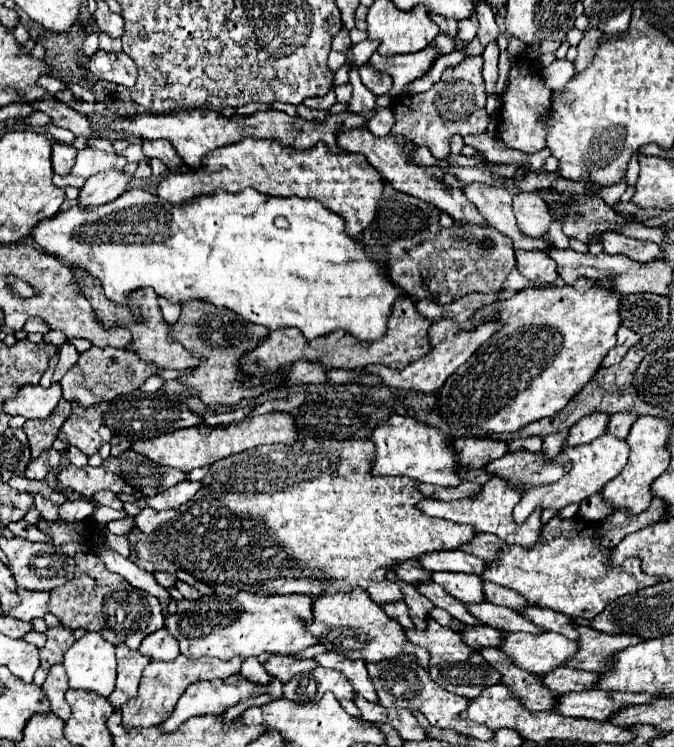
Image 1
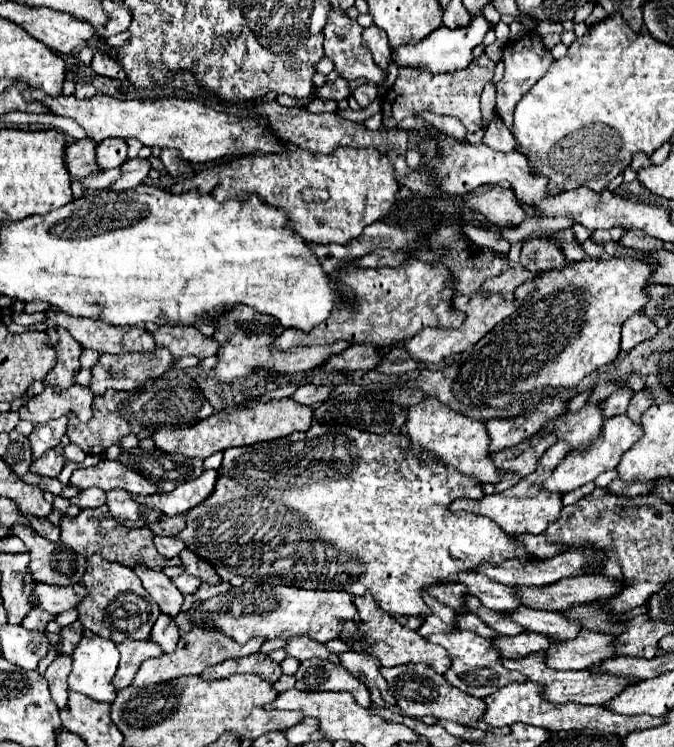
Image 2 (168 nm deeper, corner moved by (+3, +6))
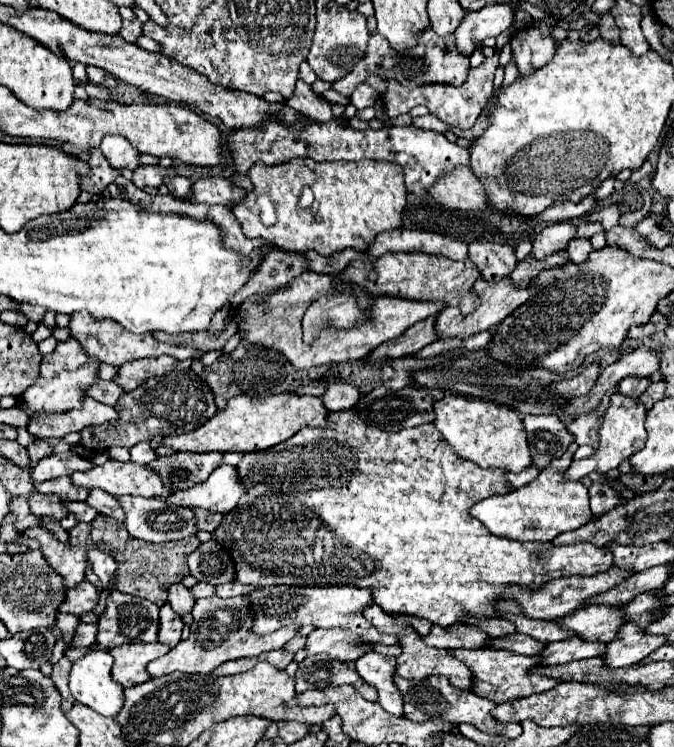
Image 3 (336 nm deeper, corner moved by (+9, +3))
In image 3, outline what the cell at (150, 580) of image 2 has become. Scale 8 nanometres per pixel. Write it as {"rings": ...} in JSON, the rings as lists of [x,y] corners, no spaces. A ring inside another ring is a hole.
{"rings":[[[174,585],[168,591],[168,603],[174,607],[178,615],[186,615],[194,607],[194,595],[184,585]]]}

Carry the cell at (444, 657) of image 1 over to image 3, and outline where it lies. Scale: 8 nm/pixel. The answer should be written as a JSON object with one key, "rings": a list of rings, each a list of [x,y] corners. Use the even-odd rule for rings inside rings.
{"rings":[[[454,649],[450,653],[456,659],[460,659],[462,663],[466,663],[470,667],[470,671],[474,673],[472,691],[480,697],[494,701],[494,703],[506,703],[506,701],[522,699],[522,697],[528,697],[534,693],[544,693],[560,683],[558,679],[530,673],[532,667],[540,665],[540,661],[542,661],[540,655],[524,657],[524,655],[516,655],[512,651],[502,651],[502,649]]]}

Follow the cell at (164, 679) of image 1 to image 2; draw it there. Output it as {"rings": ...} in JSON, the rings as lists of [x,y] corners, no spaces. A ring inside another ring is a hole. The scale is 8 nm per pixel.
{"rings":[[[188,632],[180,638],[176,650],[172,654],[162,654],[158,658],[148,658],[142,662],[132,686],[134,688],[146,688],[150,684],[162,684],[162,682],[170,682],[176,680],[180,676],[194,676],[200,674],[204,668],[208,666],[216,666],[228,658],[242,658],[242,656],[250,656],[254,652],[258,652],[260,644],[264,640],[248,640],[248,644],[240,646],[240,644],[232,644],[232,640],[228,640],[228,644],[224,644],[224,648],[216,648],[216,636],[208,636],[208,632]]]}

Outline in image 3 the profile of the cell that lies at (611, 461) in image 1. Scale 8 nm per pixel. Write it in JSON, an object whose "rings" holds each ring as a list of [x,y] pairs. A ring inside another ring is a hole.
{"rings":[[[620,393],[612,395],[610,409],[606,411],[604,423],[602,423],[602,429],[600,429],[600,449],[594,455],[590,455],[590,457],[574,461],[570,465],[570,469],[566,471],[566,479],[578,481],[580,477],[590,475],[592,471],[608,473],[610,469],[616,469],[624,459],[632,457],[636,451],[640,451],[646,445],[644,421],[646,421],[646,407],[638,399],[628,397],[628,395],[620,395]]]}

